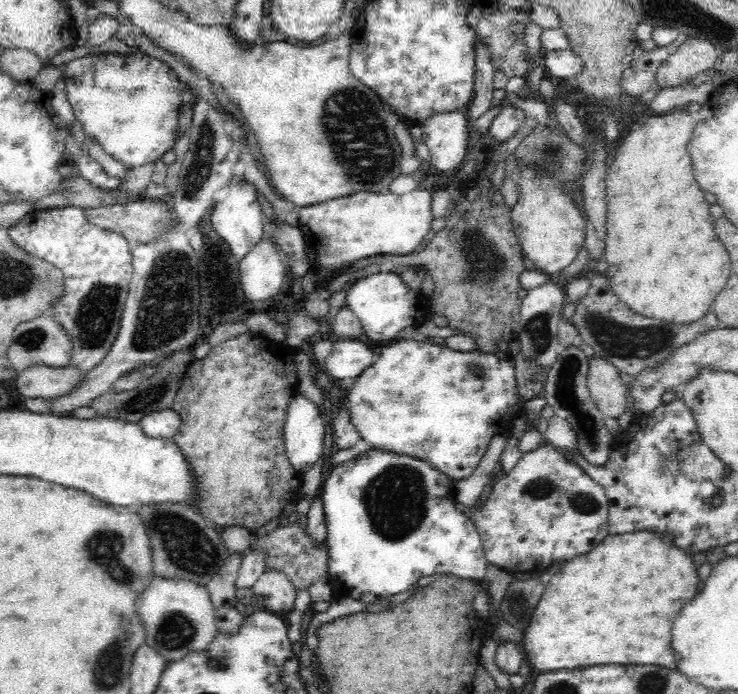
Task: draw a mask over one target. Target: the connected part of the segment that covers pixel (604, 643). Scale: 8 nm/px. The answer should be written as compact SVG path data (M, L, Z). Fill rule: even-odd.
M630 532L630 534L617 534L605 536L606 540L602 540L592 550L586 552L584 556L566 561L564 572L554 576L548 584L546 590L542 594L542 600L536 608L536 614L532 616L532 626L526 630L526 658L532 662L534 668L538 668L540 672L556 671L556 668L576 668L576 666L588 666L588 664L660 664L666 668L674 668L674 664L678 664L678 656L674 656L674 648L670 648L670 628L674 624L674 620L678 618L678 612L690 602L694 600L694 596L698 594L698 570L692 562L692 556L688 552L680 548L674 548L674 543L670 544L666 540L666 535L658 532Z

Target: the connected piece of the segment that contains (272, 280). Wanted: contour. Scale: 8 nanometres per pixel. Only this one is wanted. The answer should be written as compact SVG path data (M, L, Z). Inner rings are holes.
M262 238L240 260L242 288L250 300L262 300L276 294L286 274L285 256L270 238Z

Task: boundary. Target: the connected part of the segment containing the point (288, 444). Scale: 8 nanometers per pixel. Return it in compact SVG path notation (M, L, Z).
M296 391L290 399L283 426L286 454L301 474L310 470L321 456L326 425L317 403Z

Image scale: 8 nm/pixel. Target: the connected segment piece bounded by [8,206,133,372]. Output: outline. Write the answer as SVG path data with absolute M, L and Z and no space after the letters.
M70 206L32 210L8 229L8 237L28 255L40 258L40 261L49 263L63 273L63 298L52 305L50 316L70 335L72 349L68 366L76 367L80 372L92 371L106 356L119 329L133 274L130 241L116 232L89 223L84 209Z

